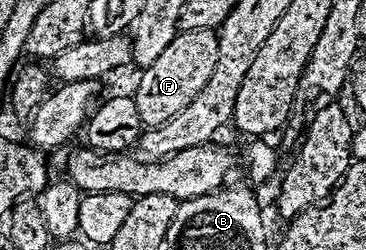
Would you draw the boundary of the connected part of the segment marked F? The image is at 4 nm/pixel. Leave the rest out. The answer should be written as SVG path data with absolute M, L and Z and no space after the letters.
M211 29L178 32L157 61L142 68L139 88L133 91L137 113L141 113L144 128L156 127L181 113L205 89L217 65L218 34Z

